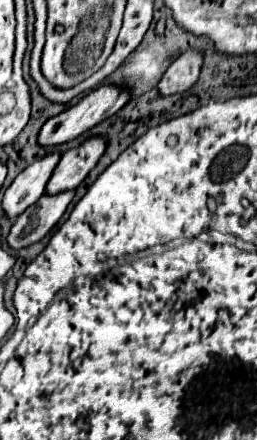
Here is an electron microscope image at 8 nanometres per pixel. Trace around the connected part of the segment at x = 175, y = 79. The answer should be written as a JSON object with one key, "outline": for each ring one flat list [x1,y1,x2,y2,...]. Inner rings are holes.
{"outline":[[188,50,184,54,180,54,170,64,170,68,164,72,164,76,160,78,158,92,162,96,186,92,198,80,200,68,202,68,202,52,200,50]]}

